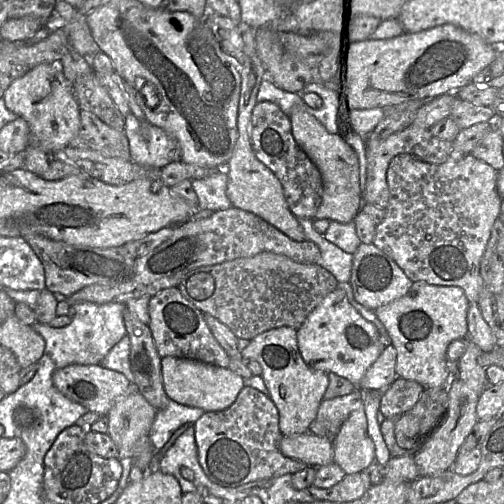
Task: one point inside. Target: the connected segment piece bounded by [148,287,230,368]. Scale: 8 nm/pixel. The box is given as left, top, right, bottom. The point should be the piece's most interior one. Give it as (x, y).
(178, 327)

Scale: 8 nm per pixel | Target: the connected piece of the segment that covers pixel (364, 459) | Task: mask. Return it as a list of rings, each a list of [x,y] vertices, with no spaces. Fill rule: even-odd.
[[[363,404],[341,424],[335,439],[334,460],[346,474],[364,471],[375,461],[375,445],[367,432]]]

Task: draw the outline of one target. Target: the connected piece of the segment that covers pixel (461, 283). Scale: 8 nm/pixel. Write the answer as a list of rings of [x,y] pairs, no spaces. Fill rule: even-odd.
[[[471,153],[466,154],[458,162],[448,162],[441,165],[425,163],[407,154],[395,156],[387,169],[387,184],[390,193],[389,204],[385,208],[386,214],[383,222],[376,225],[372,244],[392,258],[413,283],[423,281],[431,285],[460,287],[469,303],[477,302],[481,289],[480,261],[491,236],[493,224],[500,215],[502,204],[502,198],[497,189],[498,172],[487,163],[472,156]]]

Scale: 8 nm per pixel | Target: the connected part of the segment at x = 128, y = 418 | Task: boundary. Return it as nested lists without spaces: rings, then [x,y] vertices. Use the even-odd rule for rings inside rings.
[[[136,390],[119,398],[106,415],[108,435],[119,451],[119,458],[132,458],[133,449],[143,436],[149,435],[157,410]]]

